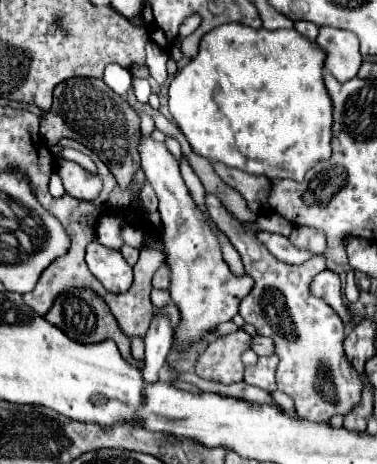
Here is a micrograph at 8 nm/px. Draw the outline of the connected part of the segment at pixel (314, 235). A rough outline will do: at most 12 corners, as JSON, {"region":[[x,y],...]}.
{"region":[[295,228],[289,240],[301,250],[323,254],[325,236],[313,228]]}

